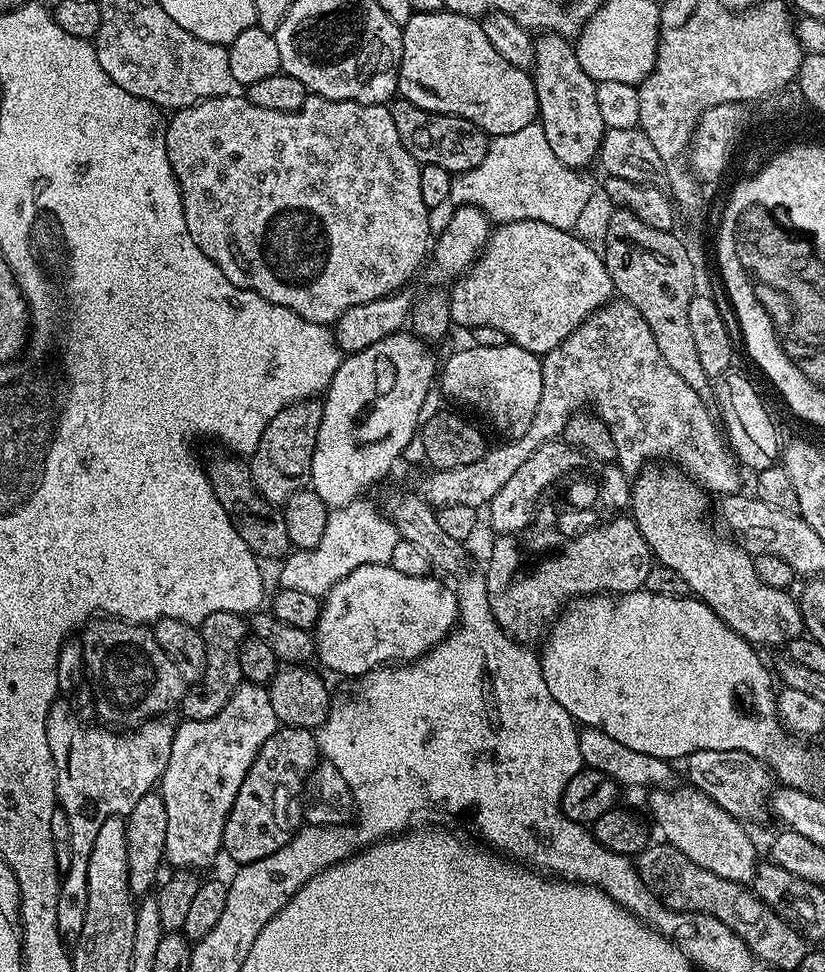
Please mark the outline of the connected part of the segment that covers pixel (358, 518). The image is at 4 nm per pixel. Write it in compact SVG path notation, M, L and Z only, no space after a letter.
M358 499L354 501L354 503L348 503L344 507L338 507L331 509L328 513L326 520L325 533L322 534L322 539L316 548L301 548L295 549L290 552L288 556L285 557L285 560L281 563L282 570L278 576L278 584L280 588L290 589L290 590L299 590L305 591L306 594L314 594L318 597L324 597L328 594L329 590L331 590L334 585L337 584L338 581L341 581L342 578L346 577L346 575L352 573L355 569L358 569L362 565L378 565L378 564L387 564L391 563L392 556L394 554L394 548L396 548L398 541L402 538L399 530L396 525L392 523L391 519L384 513L384 515L380 514L379 510L370 502L366 502L365 499Z

